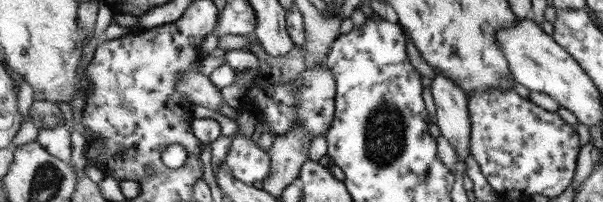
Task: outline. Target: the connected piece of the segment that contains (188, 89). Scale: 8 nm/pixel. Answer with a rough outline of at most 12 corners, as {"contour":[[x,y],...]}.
{"contour":[[180,74],[176,85],[194,104],[219,110],[226,102],[210,75]]}

